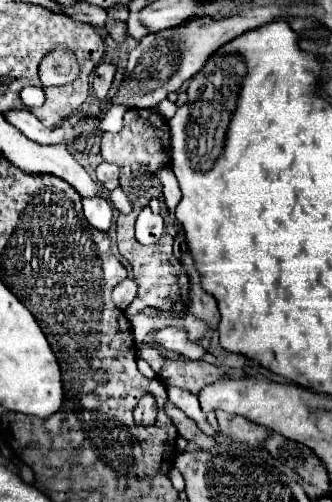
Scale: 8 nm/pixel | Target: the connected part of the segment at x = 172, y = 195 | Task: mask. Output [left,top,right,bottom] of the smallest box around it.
[156,167,180,215]

